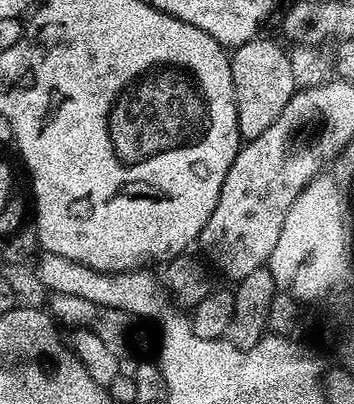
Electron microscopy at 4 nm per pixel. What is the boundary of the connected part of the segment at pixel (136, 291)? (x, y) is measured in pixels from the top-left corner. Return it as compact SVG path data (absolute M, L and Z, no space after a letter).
M44 252L41 260L35 261L37 274L45 289L55 290L66 295L80 295L91 302L104 303L106 306L118 307L131 313L133 317L156 316L160 312L160 304L156 301L156 291L162 284L151 276L151 271L135 272L99 272L90 266L82 266L82 262L74 262L70 258L62 258L62 254Z

